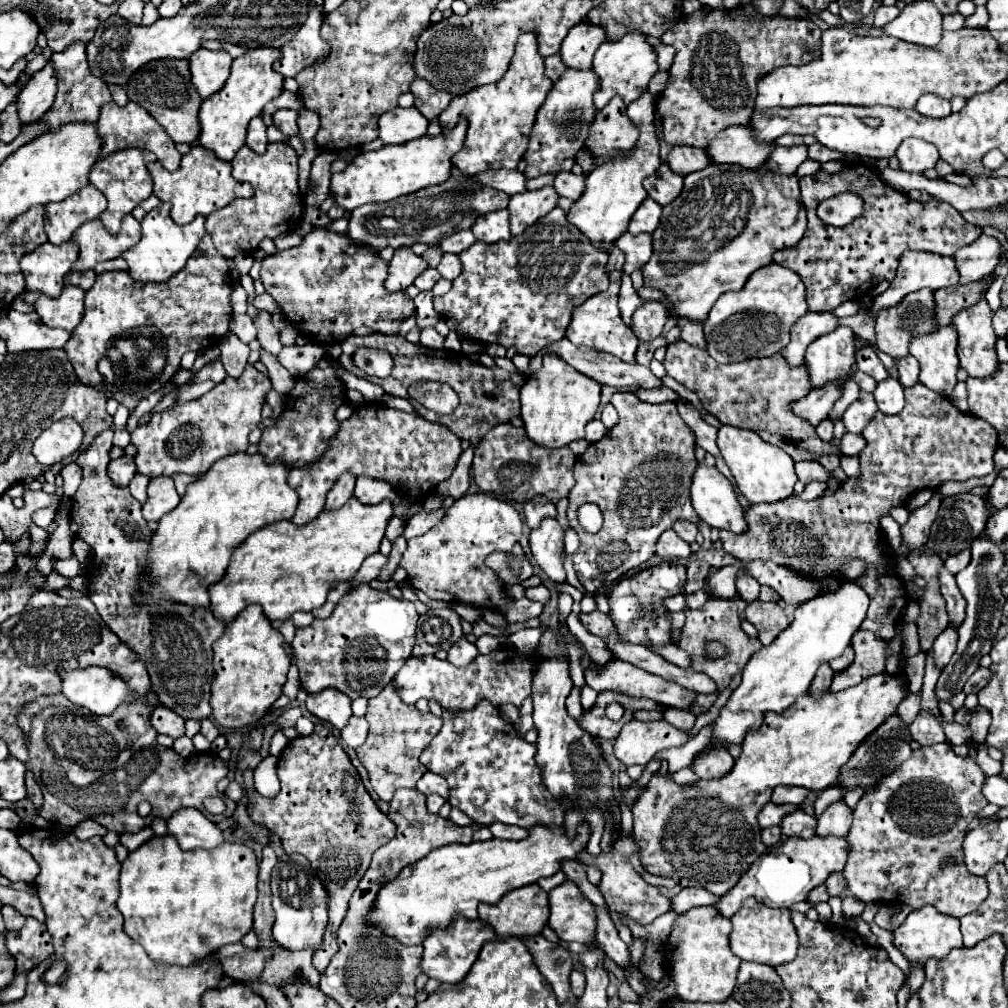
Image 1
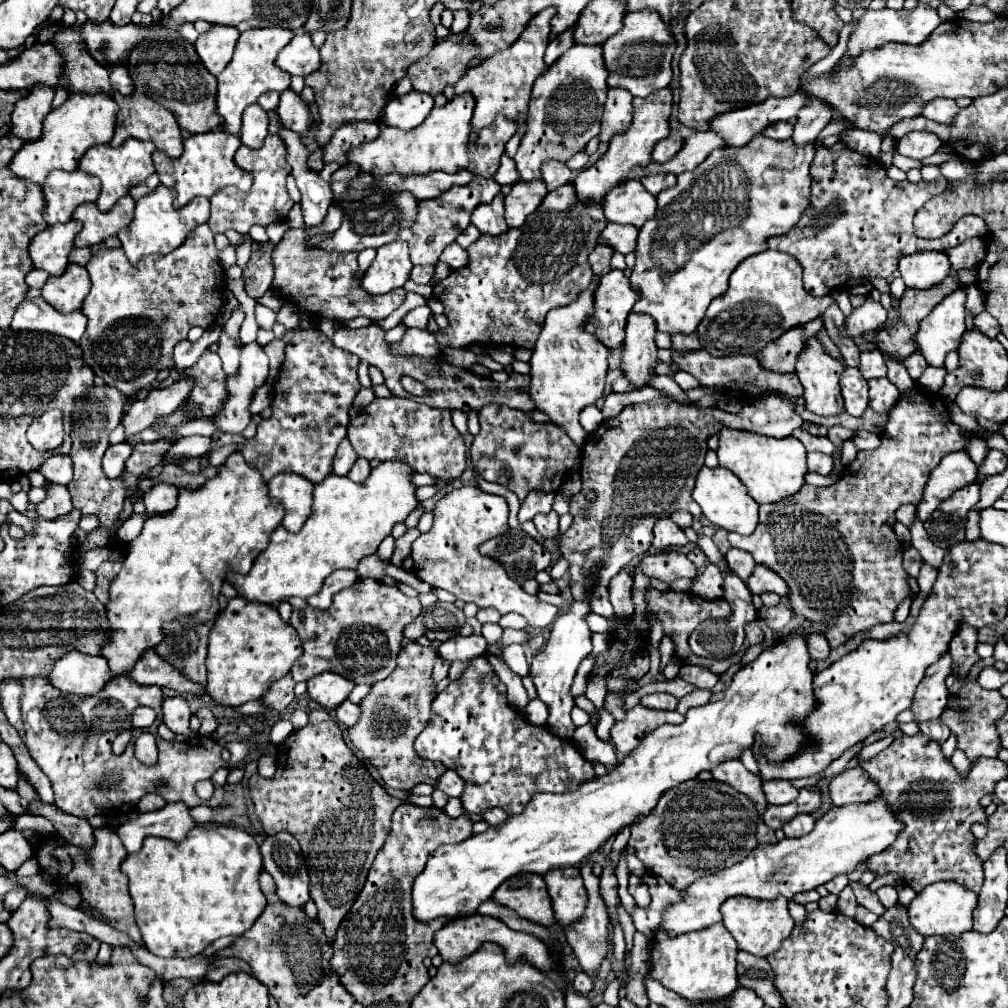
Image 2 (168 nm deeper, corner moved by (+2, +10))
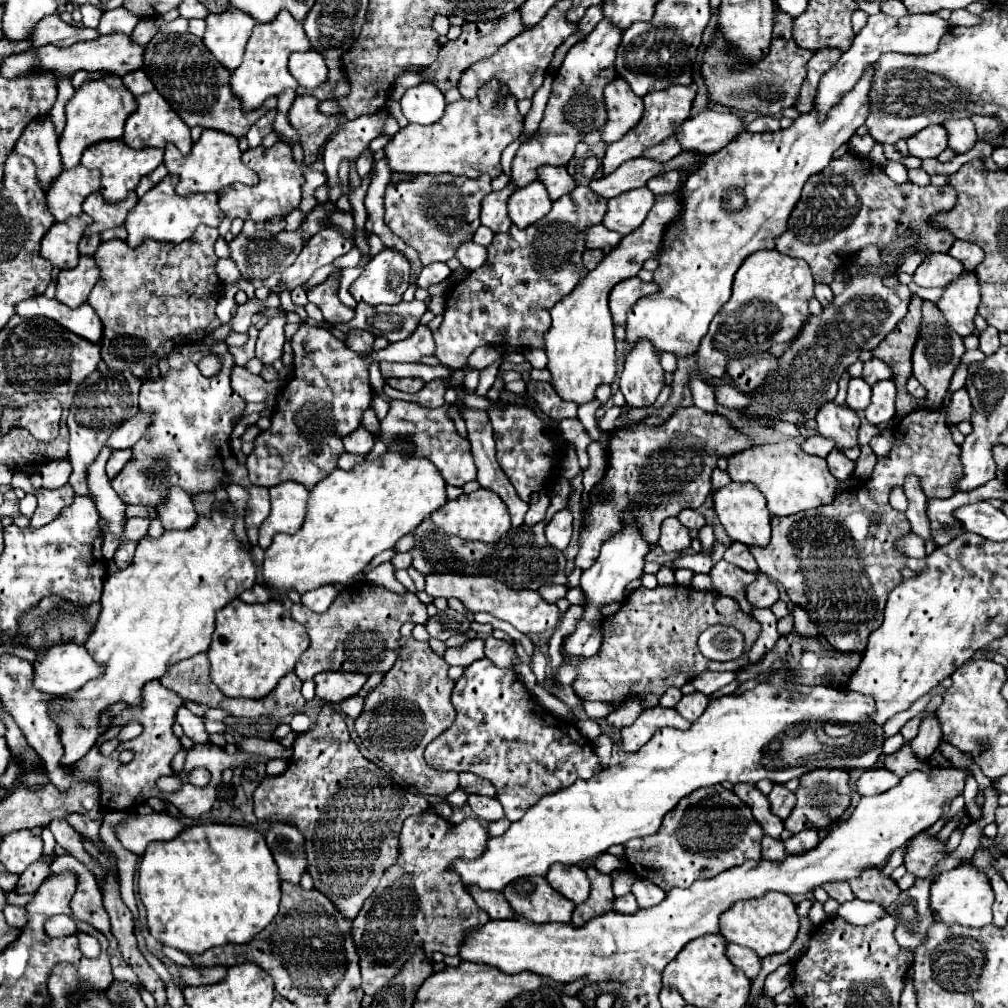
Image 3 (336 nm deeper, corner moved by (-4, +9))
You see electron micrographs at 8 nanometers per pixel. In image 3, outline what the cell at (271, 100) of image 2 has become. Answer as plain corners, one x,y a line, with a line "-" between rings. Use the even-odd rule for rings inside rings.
189,32
155,34
153,40
145,46
143,60
143,72
155,84
155,90
171,104
171,108
189,128
213,128
241,138
247,134
251,124
255,124
267,110
277,106
277,98
273,96
263,102
263,106
255,110
255,114
243,114
229,88
231,72
225,70
219,62
213,62
213,54
207,50
203,40

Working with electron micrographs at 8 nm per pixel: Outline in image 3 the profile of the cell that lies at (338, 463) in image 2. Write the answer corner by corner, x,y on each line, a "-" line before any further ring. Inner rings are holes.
359,426
351,434
347,434
347,438
343,438
343,446
345,446
345,452
357,452
365,456
373,448
373,434
363,426

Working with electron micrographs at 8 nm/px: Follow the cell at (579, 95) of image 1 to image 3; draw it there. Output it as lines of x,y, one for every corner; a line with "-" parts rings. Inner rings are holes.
601,20
593,28
593,32
587,34
585,40
577,42
567,52
561,68
553,78
553,92
549,96
539,130
533,134
533,138
523,142
515,154
511,178
519,188
537,180
537,168
543,164
565,166
573,158
575,146
583,142
583,136
607,124
603,90
607,84
611,84
617,78
615,52
619,46
619,38
621,38
621,32
615,30
615,26
611,26
609,22

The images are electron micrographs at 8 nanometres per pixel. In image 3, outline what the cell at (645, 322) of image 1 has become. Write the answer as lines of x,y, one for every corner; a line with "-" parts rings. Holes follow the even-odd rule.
639,338
625,356
621,372
621,392
629,406
641,408
655,402
665,386
665,370
659,362
655,346
647,338

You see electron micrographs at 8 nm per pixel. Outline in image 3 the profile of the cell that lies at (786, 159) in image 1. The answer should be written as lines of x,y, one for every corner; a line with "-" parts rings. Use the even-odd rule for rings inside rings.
883,12
869,16
867,24
855,36
851,48
843,52
839,62
821,76
817,96
813,102
813,110
817,112
817,122
823,124
827,120
827,112
841,102
841,98
859,82
865,68
879,60
885,52
899,52
899,54
931,54
937,50
941,36
949,30
949,22
937,14
911,14
905,18
893,18

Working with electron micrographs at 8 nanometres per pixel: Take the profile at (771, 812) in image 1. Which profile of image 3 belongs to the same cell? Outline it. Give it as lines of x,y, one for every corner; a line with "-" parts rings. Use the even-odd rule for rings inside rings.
813,770
809,774
801,776
801,784
795,792
797,804
795,804
791,816
787,820
783,820
785,828
791,832
799,832
807,826
823,828
823,826
831,824
833,820
837,820
851,802
851,786
847,784
847,780
849,780
849,776
845,770
-
821,800
825,800
825,804
821,804

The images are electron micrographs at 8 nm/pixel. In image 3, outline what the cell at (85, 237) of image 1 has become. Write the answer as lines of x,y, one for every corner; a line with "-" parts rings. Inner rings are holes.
99,192
91,194
85,202
83,202
83,212
89,214
93,218
93,224
85,230
85,236
93,236
93,234
101,234
109,228
117,228
125,222
127,214
135,208
137,204
137,194
131,192
127,194
127,198
115,206
109,206
107,202
103,202
103,196

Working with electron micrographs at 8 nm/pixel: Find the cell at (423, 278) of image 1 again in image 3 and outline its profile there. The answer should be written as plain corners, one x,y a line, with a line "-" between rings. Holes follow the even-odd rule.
435,262
435,264
423,266
423,270
419,274
419,280
417,280
419,282
419,288
429,288
429,286
445,280
449,274
451,274
451,270
443,262

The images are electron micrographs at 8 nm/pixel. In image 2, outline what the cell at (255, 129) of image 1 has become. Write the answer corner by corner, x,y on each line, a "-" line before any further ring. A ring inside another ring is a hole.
251,105
243,113
243,125
241,125
241,141
249,149
259,149
267,137
269,117
259,105

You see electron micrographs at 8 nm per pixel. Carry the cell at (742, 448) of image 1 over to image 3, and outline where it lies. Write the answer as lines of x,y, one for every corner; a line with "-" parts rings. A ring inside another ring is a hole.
785,440
777,444
763,444
755,448
747,448
743,452
735,452
727,458
727,472
731,480
743,484
755,484
767,500
767,508
773,516
797,514
801,510
809,510
827,502
833,502
837,480
827,470
825,458
807,454
795,440

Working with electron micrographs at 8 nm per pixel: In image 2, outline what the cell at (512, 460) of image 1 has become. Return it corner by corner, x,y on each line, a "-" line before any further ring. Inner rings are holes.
483,405
479,409
481,431
471,445
471,461
479,469
481,477
513,491
519,501
533,489
545,493
557,493
563,477
579,459
581,449
569,439
569,435
553,423
533,423
533,419
507,405

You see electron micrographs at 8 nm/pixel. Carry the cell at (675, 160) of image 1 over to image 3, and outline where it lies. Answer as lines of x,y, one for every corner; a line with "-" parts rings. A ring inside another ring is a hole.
671,136
671,138
667,138
667,140
663,140
663,142
659,142
657,146
653,146
651,150
645,150
645,158
651,158
651,160
655,160
655,162
667,162
667,160
671,160
673,156
677,156
681,152
681,144
679,144
679,140
675,138
675,136

